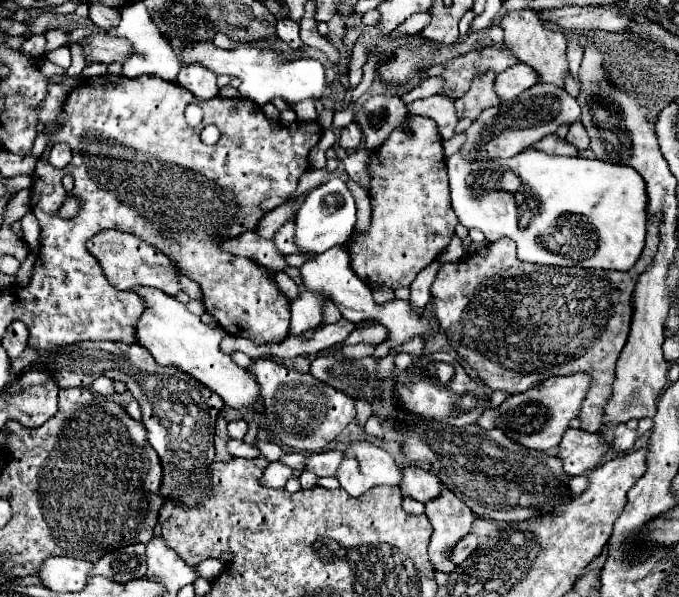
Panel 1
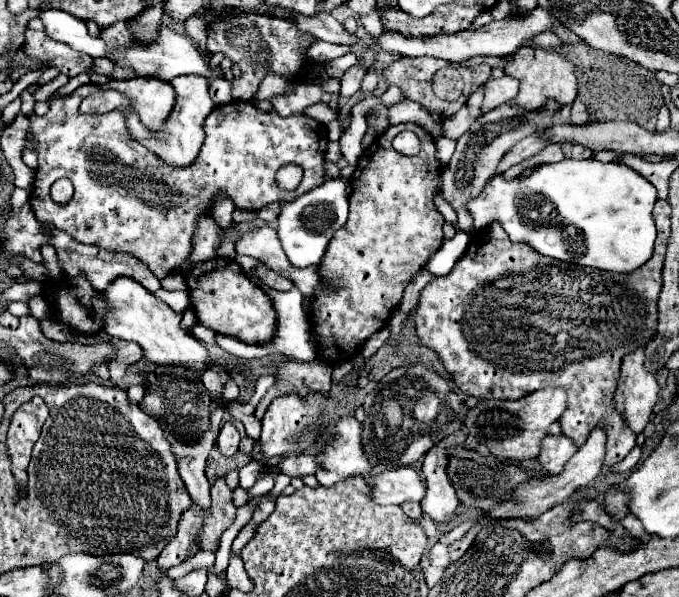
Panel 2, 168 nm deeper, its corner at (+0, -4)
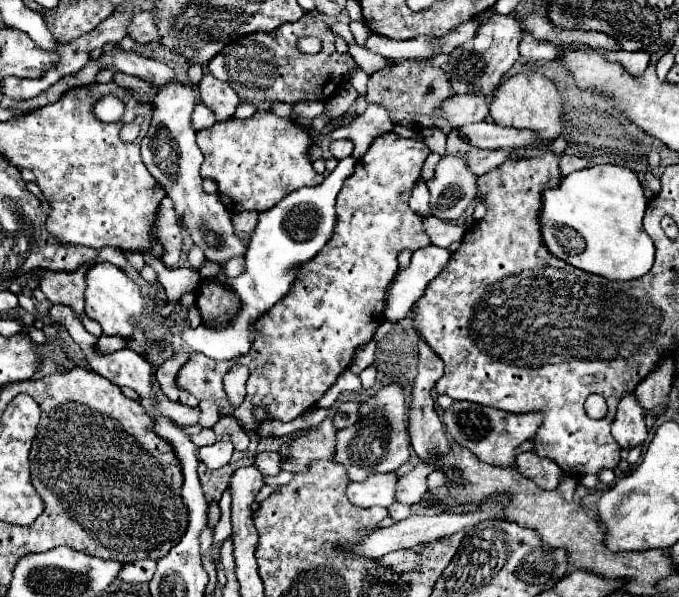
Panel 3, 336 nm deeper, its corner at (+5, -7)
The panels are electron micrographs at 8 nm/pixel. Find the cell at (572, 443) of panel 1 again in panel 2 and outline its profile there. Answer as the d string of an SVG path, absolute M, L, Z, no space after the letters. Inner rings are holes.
M559 434L559 436L547 436L547 440L543 440L543 448L539 454L539 460L543 464L543 468L551 474L559 474L563 472L567 460L577 452L577 444Z

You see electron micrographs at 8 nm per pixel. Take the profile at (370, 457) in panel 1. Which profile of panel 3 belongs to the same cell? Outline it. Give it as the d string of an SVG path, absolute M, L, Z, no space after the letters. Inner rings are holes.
M324 419L310 433L296 435L288 443L288 453L282 457L284 471L304 471L312 459L332 459L336 447L336 429L332 419Z

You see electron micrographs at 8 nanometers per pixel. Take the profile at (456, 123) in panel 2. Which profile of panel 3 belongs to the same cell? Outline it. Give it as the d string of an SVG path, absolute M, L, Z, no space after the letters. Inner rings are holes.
M434 127L422 129L420 135L422 135L422 141L426 141L426 145L432 153L438 153L438 155L446 153L446 135L440 129L434 129Z

